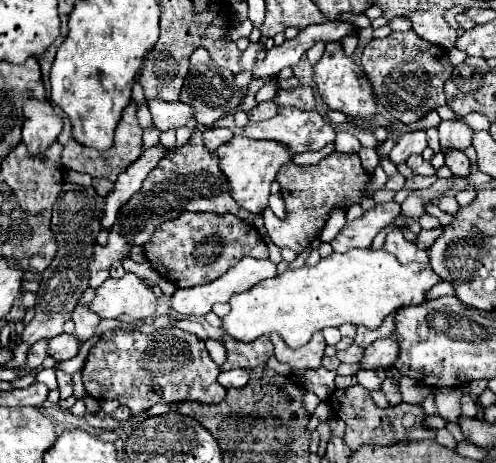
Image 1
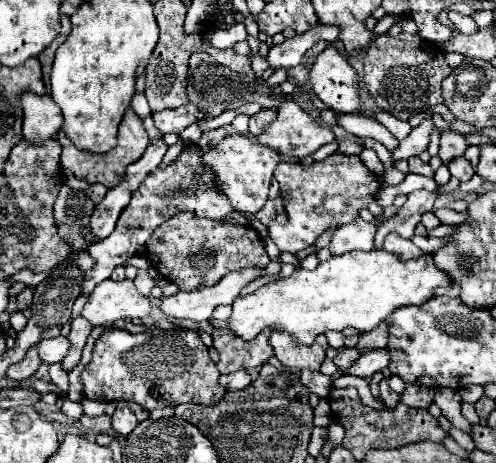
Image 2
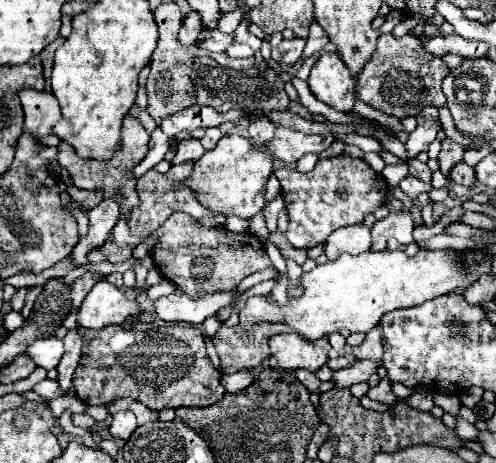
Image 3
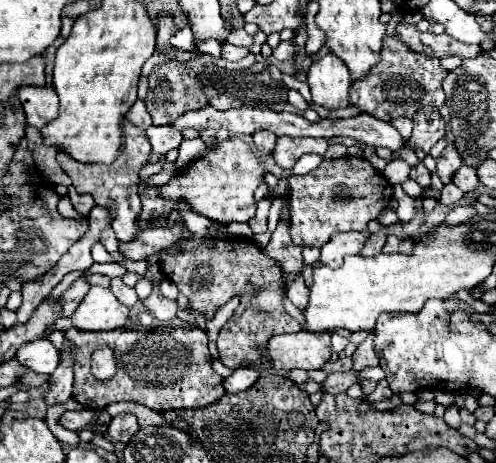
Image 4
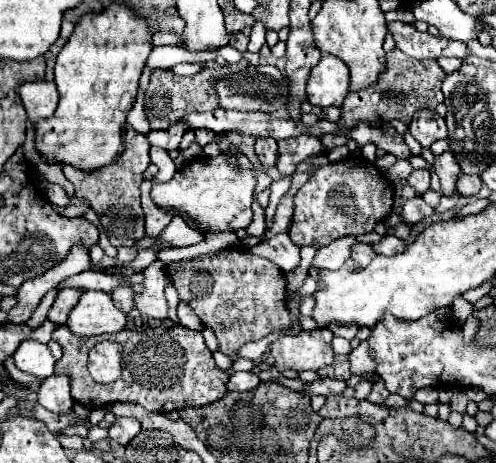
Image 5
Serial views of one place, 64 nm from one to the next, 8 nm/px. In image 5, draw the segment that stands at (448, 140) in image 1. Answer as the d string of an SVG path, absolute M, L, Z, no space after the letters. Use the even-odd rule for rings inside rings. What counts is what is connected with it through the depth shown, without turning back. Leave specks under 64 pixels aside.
M450 150L434 158L434 172L440 178L442 194L452 196L456 192L456 180L460 176L460 166L456 164L456 158L452 156Z

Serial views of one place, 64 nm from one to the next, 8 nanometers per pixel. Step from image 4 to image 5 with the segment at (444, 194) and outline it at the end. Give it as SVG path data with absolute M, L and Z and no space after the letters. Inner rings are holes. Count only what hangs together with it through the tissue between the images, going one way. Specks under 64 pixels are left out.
M455 192L454 194L452 194L452 196L442 195L438 206L435 208L435 211L438 213L442 213L454 208L459 198L460 198L460 194L458 194L458 192Z

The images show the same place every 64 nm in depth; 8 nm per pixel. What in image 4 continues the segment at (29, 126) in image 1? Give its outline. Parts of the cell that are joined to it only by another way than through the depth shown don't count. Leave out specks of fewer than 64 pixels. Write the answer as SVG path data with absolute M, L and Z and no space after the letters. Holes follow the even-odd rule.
M24 86L18 96L30 126L42 128L58 116L58 96L52 86Z

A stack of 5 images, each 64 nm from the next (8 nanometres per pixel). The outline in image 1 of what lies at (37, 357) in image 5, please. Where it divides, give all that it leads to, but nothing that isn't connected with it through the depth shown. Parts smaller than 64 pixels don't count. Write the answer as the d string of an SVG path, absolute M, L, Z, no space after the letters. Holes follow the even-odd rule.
M60 334L48 340L48 356L56 362L68 360L78 354L78 340L72 334Z

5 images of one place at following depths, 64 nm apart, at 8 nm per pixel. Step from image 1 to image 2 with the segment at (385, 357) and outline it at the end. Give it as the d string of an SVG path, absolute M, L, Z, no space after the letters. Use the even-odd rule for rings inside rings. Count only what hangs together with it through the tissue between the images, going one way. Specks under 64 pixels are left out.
M370 350L370 352L364 352L350 368L344 370L344 374L350 374L350 376L358 376L358 378L368 378L372 376L374 372L380 372L388 366L390 358L388 358L388 350Z

